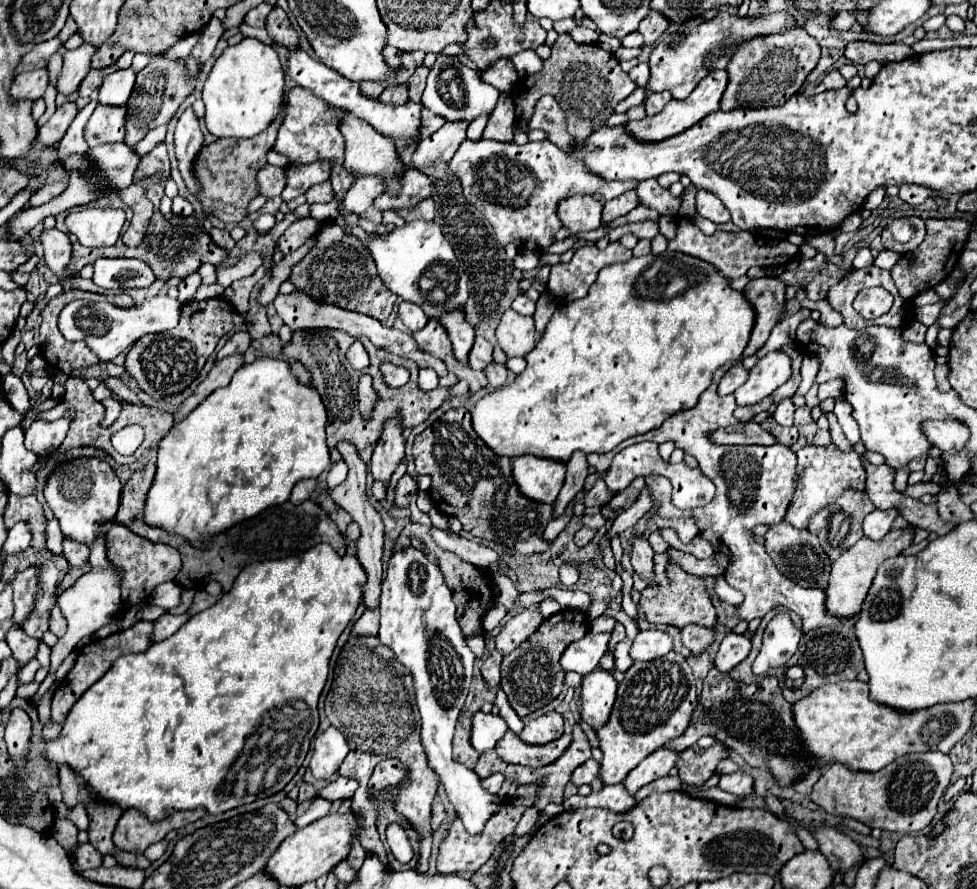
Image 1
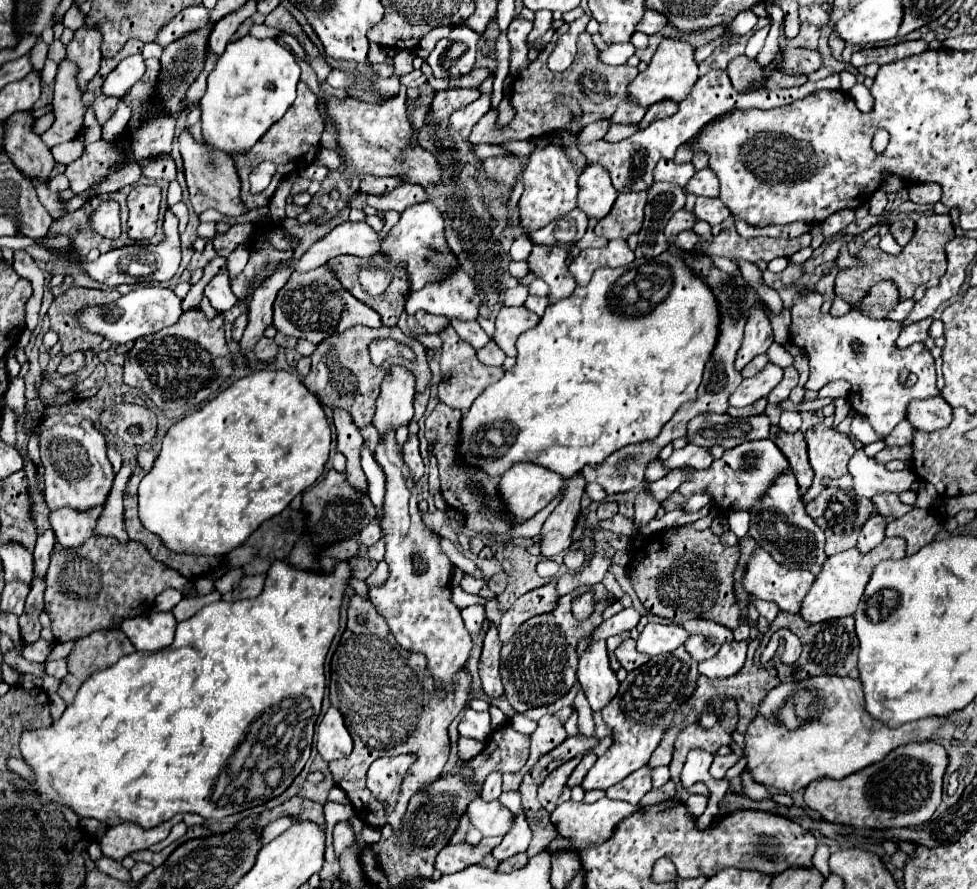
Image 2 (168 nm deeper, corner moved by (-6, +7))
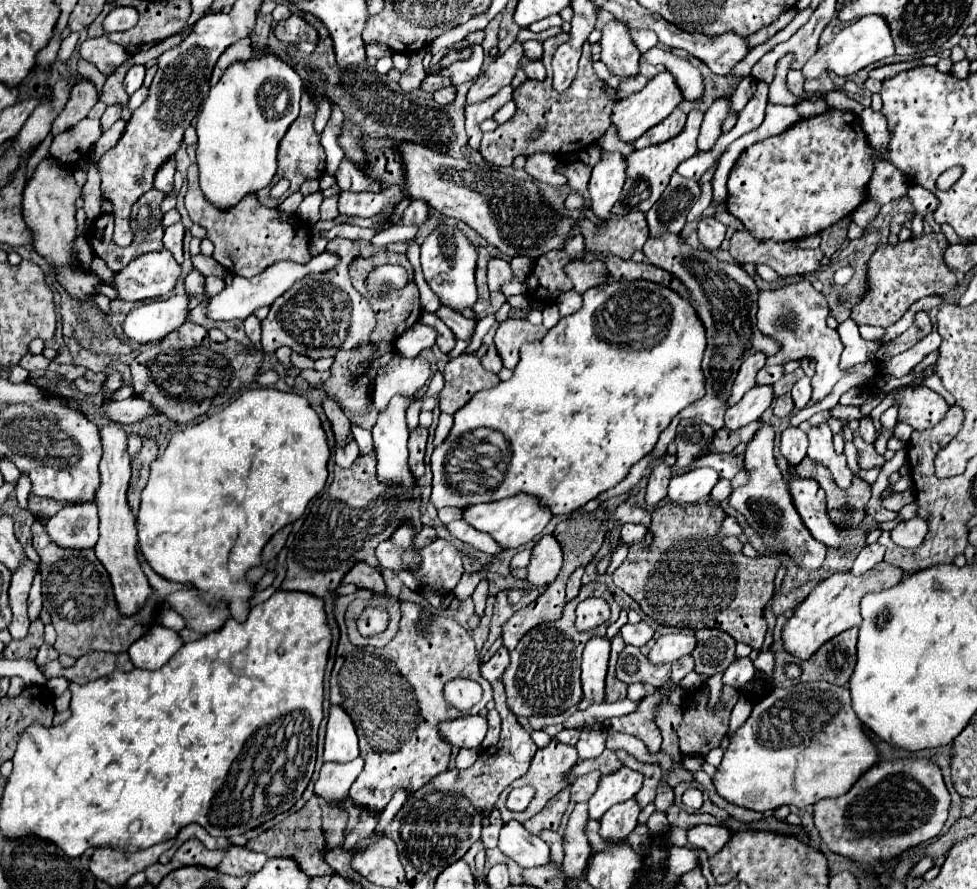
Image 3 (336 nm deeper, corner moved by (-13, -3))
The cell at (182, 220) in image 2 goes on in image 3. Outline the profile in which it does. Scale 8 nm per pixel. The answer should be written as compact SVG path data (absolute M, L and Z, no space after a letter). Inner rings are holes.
M179 221L175 225L169 225L165 229L165 237L163 237L163 245L173 251L173 255L177 257L179 263L183 263L183 235L185 235L185 227Z

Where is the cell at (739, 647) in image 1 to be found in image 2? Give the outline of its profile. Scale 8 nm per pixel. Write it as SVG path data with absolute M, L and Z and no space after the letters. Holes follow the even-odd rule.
M732 641L722 647L724 649L720 649L718 655L714 655L712 659L706 659L698 665L700 675L724 679L724 677L730 677L742 669L742 665L746 661L748 641Z

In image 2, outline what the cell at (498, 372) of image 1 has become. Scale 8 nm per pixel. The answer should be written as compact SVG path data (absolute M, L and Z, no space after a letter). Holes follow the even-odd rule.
M488 341L488 345L484 345L484 349L478 349L478 359L484 363L484 365L494 365L494 367L502 367L506 355L504 351L494 343L494 341Z

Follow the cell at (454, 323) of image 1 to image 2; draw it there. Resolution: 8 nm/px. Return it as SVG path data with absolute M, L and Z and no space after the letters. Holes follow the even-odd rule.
M456 265L448 277L436 281L436 285L428 285L410 295L406 303L406 313L414 315L418 309L446 315L448 319L470 321L478 317L478 289L468 273L464 273L462 265Z

